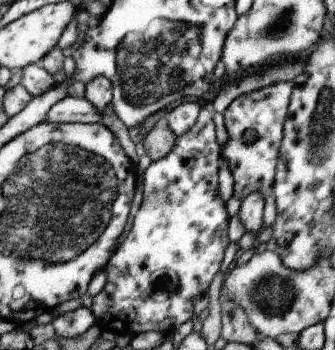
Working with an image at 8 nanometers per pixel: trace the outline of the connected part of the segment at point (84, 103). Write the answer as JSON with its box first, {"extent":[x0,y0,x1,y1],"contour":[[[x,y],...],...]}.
{"extent":[46,97,102,124],"contour":[[[66,97],[56,103],[47,114],[46,122],[50,124],[66,124],[79,122],[82,124],[98,124],[102,112],[96,110],[85,98]]]}

